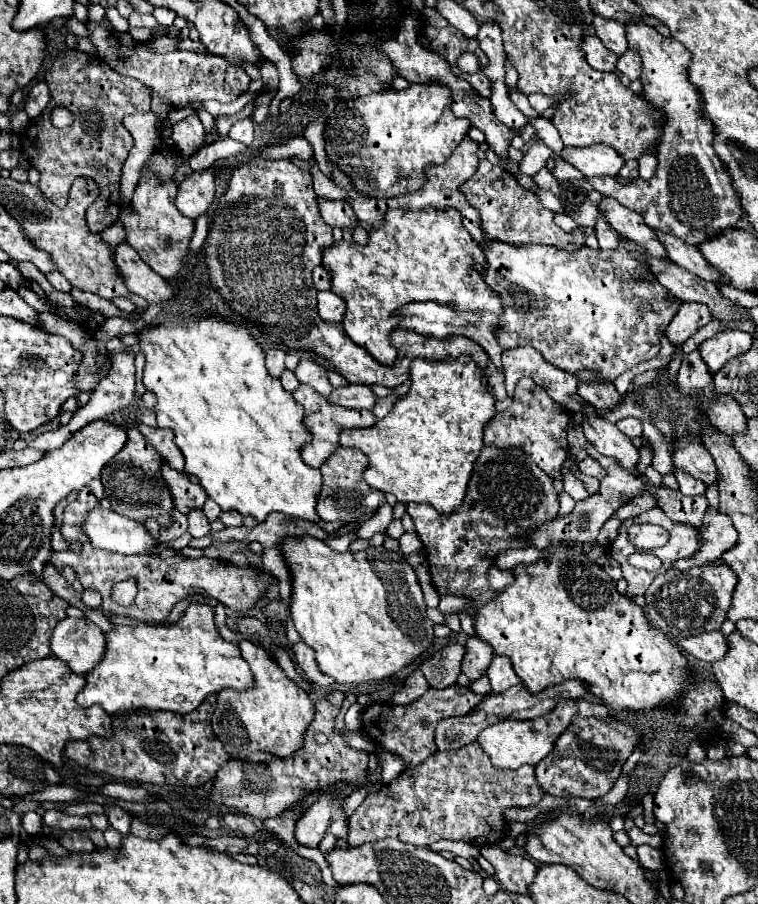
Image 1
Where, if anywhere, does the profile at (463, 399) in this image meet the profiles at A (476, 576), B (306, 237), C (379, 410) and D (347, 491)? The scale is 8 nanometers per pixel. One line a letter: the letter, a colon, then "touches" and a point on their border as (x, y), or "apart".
A: touches (463, 498)
B: touches (444, 358)
C: touches (390, 411)
D: touches (365, 468)

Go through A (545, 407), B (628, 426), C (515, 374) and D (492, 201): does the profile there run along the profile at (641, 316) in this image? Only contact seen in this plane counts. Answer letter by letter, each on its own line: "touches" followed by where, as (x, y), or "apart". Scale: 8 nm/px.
A: apart
B: apart
C: touches (541, 355)
D: touches (535, 243)

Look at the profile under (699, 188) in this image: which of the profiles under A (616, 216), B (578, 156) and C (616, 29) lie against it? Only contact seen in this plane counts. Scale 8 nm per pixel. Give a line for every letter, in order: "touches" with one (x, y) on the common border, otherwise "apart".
A: touches (633, 211)
B: touches (602, 175)
C: touches (625, 36)

